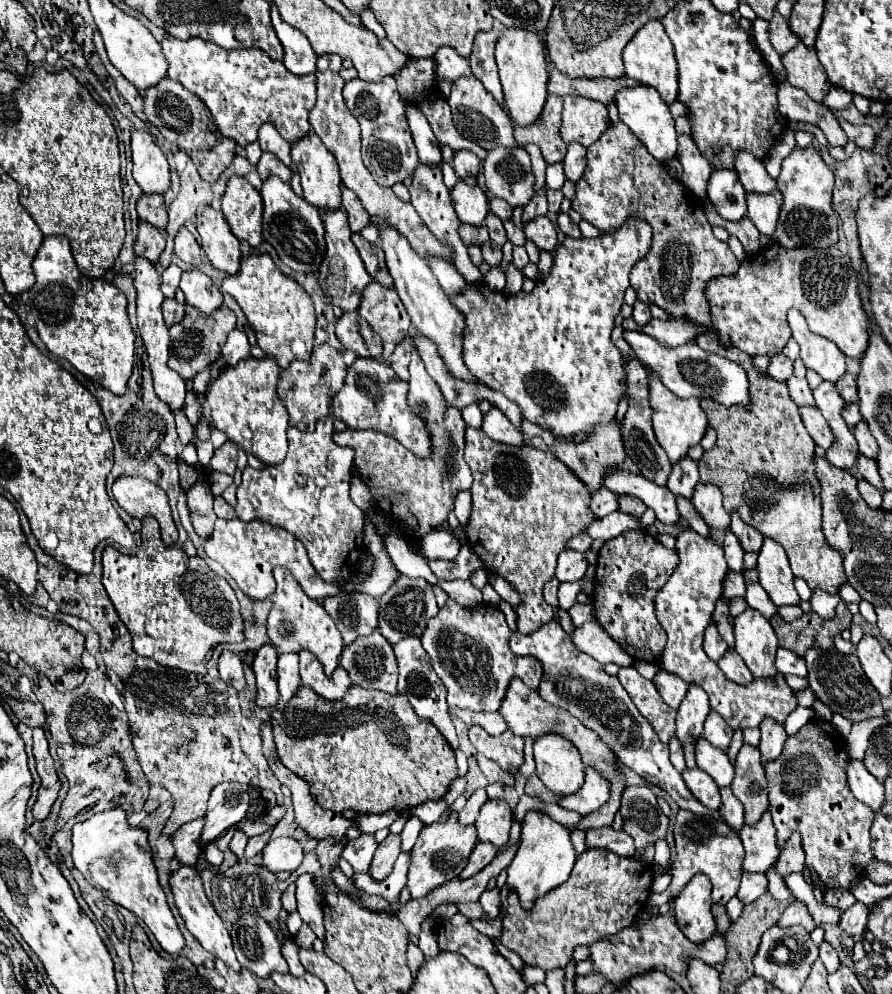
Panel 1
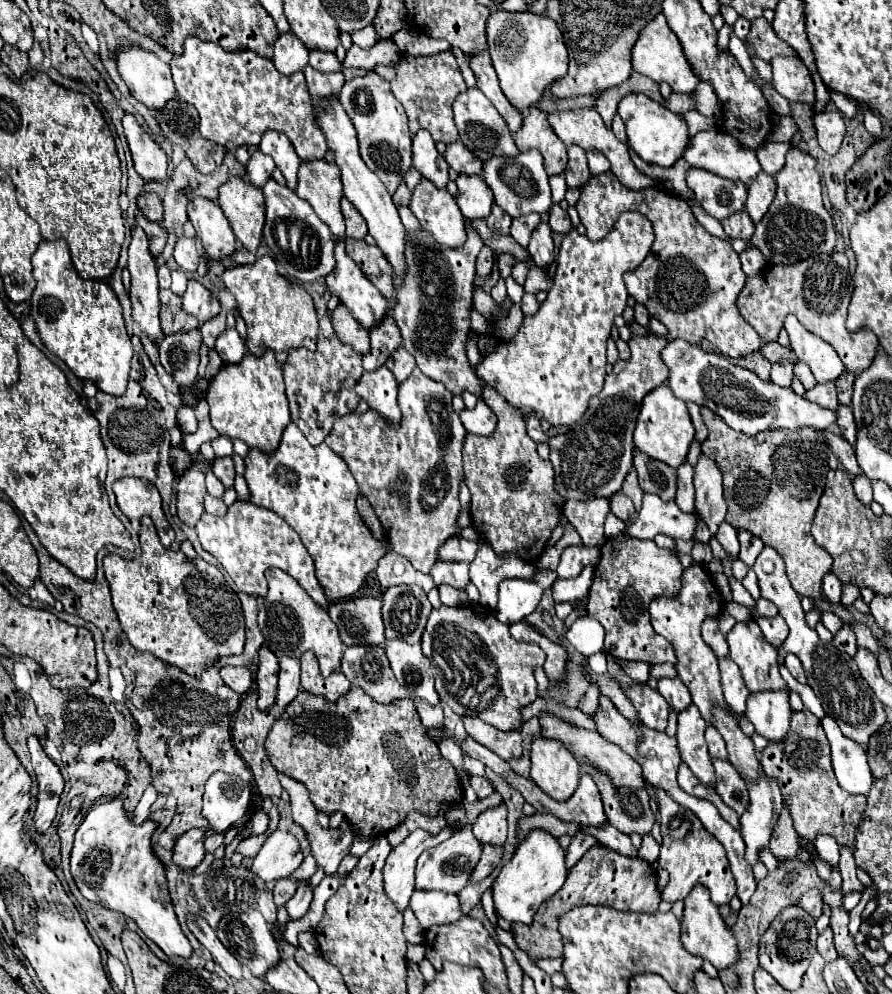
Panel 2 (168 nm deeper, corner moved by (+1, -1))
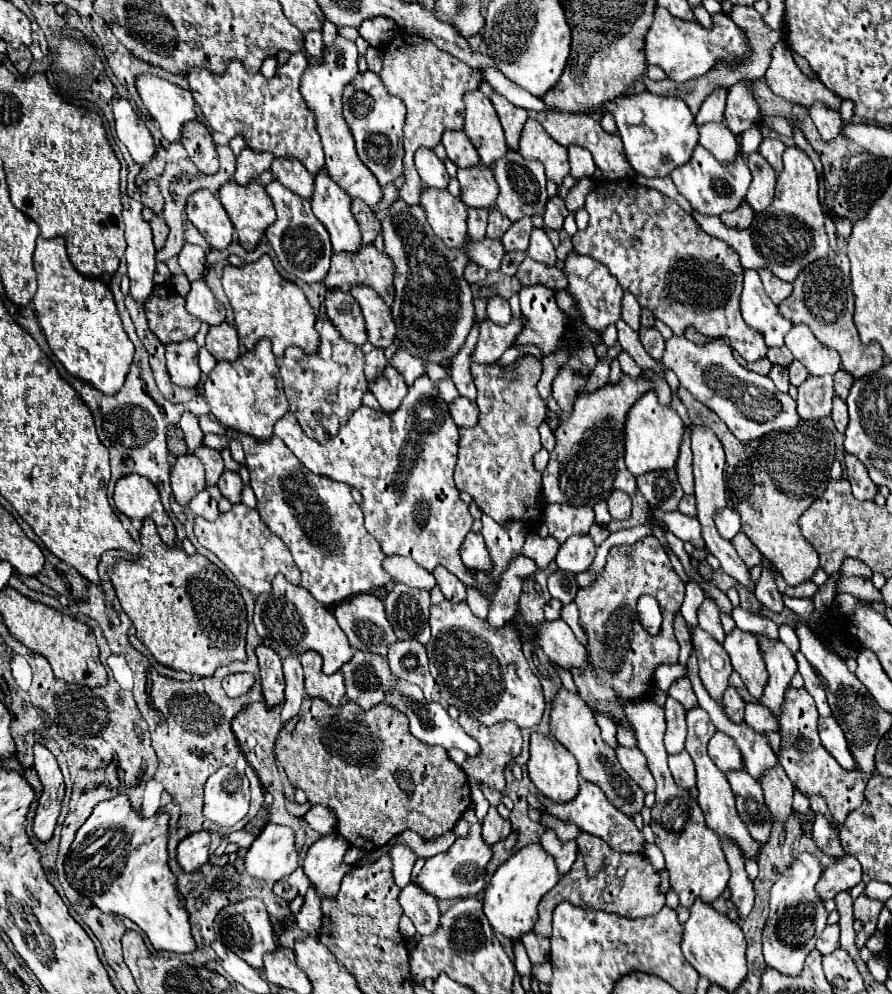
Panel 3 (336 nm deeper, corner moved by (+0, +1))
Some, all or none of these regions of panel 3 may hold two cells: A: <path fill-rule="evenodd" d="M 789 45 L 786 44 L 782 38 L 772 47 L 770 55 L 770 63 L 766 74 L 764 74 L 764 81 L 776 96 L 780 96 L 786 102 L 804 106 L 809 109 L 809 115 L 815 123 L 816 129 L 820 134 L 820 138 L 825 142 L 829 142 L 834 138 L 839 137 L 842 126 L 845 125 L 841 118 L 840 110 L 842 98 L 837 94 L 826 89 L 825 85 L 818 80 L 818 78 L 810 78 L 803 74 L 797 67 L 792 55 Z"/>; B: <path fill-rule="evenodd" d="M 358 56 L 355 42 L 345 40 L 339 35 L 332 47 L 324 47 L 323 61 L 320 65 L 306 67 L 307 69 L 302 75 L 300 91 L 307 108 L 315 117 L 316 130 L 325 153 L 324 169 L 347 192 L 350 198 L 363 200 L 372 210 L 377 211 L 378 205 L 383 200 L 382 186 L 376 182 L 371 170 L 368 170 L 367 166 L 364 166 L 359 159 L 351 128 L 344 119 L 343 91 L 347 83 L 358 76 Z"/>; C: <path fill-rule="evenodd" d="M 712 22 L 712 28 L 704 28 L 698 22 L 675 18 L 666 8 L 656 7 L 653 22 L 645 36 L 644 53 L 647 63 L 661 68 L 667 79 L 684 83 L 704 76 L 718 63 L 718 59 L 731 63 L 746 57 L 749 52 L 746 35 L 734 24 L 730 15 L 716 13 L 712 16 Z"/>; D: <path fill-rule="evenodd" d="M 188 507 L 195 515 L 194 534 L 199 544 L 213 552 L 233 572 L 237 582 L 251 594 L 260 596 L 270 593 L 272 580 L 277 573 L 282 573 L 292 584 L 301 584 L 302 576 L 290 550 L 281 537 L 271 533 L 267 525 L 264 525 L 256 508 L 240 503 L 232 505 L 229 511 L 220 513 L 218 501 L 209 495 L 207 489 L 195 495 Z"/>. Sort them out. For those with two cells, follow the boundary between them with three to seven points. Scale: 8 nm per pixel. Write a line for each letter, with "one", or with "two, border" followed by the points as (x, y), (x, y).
A: two, border (807, 108), (816, 101), (822, 101), (837, 111)
B: one
C: one
D: two, border (220, 515), (213, 520), (198, 515), (195, 516)

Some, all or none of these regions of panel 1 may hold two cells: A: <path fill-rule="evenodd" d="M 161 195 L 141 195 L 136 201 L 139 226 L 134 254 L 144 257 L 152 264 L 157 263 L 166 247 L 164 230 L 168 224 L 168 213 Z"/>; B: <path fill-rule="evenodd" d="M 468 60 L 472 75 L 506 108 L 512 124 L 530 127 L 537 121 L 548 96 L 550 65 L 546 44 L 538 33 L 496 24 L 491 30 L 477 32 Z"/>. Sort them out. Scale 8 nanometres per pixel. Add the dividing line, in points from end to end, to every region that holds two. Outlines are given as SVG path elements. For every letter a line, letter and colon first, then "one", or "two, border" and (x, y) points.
A: two, border (140, 222), (142, 220), (149, 222), (163, 232)
B: two, border (501, 27), (500, 34), (495, 43), (494, 59), (501, 85), (503, 104)

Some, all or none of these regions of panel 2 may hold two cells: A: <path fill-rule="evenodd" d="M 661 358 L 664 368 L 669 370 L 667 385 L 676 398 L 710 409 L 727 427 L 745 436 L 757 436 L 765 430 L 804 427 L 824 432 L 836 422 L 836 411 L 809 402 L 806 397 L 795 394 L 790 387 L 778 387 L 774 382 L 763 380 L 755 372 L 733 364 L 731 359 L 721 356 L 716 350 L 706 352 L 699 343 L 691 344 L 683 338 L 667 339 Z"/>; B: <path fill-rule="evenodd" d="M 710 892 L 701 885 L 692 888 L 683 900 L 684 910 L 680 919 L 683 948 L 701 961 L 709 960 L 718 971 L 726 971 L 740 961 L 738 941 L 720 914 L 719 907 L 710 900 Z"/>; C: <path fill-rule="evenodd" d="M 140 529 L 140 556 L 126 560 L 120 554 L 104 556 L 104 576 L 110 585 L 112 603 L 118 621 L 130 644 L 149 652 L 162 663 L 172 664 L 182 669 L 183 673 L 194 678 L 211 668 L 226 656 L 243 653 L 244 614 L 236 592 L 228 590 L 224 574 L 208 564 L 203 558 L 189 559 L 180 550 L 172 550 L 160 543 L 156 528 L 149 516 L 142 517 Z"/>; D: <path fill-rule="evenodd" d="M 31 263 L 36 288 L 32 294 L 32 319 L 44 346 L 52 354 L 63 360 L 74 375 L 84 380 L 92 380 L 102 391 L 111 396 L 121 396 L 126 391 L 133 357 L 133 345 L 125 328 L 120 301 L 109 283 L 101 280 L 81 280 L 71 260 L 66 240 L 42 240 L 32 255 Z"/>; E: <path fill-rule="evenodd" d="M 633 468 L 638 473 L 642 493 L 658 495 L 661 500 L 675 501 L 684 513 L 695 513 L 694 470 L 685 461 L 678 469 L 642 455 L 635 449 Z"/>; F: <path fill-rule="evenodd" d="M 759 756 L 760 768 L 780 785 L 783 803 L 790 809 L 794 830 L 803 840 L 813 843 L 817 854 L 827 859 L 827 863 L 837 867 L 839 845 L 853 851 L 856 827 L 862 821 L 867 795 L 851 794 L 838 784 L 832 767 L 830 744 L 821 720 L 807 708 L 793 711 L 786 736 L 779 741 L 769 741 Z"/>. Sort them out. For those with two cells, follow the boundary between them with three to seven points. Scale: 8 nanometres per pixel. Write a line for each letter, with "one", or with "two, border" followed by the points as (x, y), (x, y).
A: one
B: one
C: one
D: one
E: two, border (677, 469), (677, 485), (675, 500)
F: two, border (813, 842), (812, 840), (822, 832), (828, 833), (838, 845)

